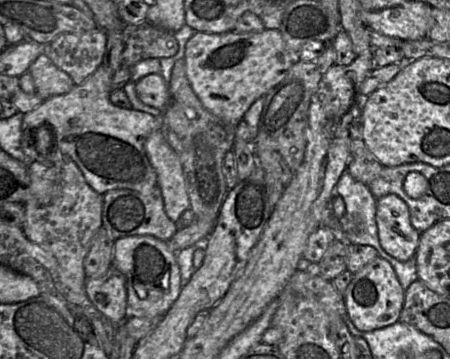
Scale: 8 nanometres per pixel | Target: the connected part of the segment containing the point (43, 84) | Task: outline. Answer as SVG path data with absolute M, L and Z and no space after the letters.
M40 55L29 67L35 93L43 100L68 93L74 86L72 78L59 69L48 56Z

